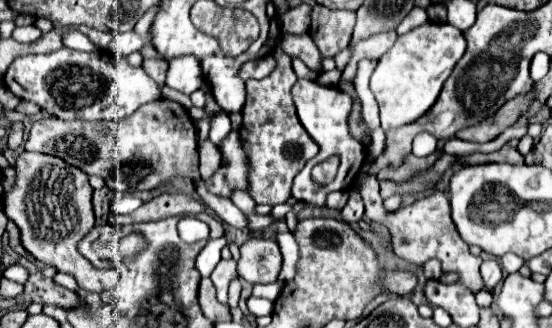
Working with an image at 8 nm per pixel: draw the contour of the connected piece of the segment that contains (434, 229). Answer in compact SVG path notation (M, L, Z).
M368 156L366 162L362 164L362 170L360 170L358 190L360 190L360 196L362 196L364 206L366 206L366 218L370 222L382 222L390 230L392 242L394 242L394 252L412 264L424 264L430 258L438 258L442 262L442 272L458 272L460 282L464 286L468 286L474 294L480 292L484 288L484 280L482 280L480 270L478 270L482 264L482 258L472 256L468 250L468 244L460 238L460 234L450 218L450 202L448 202L446 194L434 192L432 196L420 198L414 204L404 206L398 212L386 212L382 206L382 196L378 192L376 174L366 174L372 164L374 164L374 156Z

